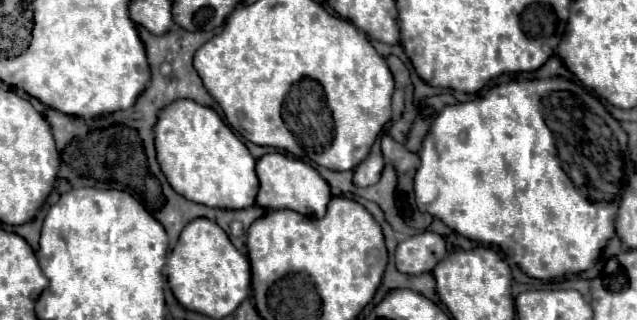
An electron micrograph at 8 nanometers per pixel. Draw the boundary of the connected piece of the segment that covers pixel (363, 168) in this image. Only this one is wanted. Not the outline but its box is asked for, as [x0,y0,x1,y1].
[353,150,385,186]

